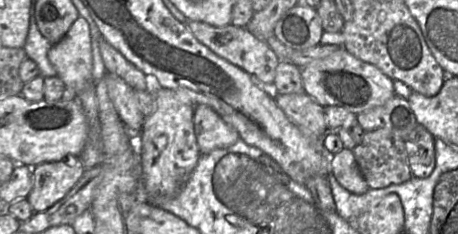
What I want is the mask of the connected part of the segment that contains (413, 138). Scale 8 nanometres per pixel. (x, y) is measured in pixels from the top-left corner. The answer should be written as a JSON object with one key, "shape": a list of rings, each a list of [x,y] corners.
{"shape":[[[417,123],[405,142],[407,161],[412,176],[427,178],[435,167],[435,142],[432,134]]]}

